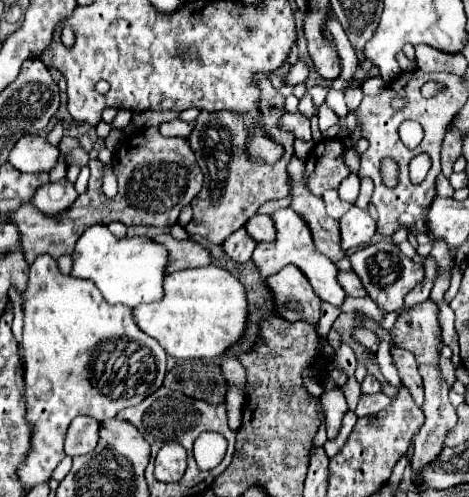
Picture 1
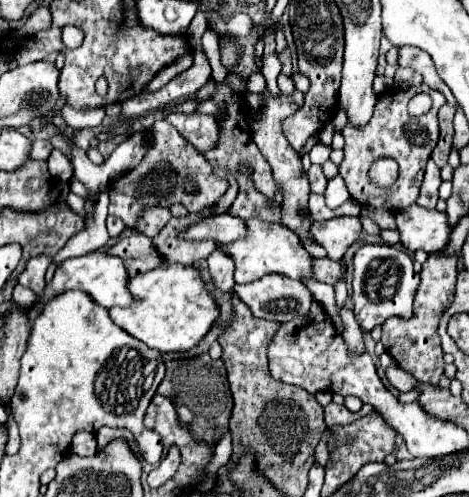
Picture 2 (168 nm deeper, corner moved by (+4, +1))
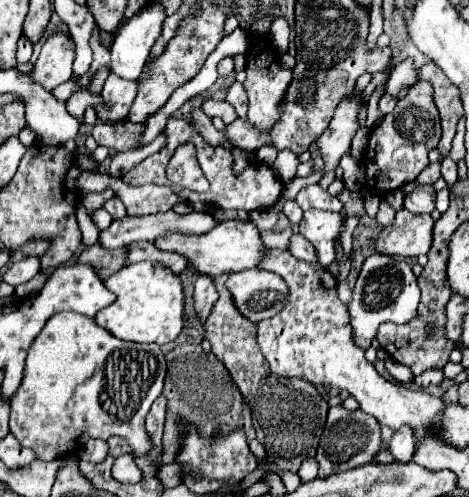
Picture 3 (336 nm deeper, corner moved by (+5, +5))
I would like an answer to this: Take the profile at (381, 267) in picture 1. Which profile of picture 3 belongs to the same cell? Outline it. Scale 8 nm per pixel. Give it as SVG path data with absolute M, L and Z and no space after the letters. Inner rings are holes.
M370 254L362 264L360 276L354 286L354 298L348 306L354 342L362 348L368 348L382 322L394 322L394 324L410 322L416 316L418 302L420 302L420 288L412 268L396 256Z

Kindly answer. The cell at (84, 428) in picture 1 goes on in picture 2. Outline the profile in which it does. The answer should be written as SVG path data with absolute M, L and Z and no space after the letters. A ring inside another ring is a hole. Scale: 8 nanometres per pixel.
M77 432L71 442L71 452L77 456L95 456L97 454L97 440L89 432Z

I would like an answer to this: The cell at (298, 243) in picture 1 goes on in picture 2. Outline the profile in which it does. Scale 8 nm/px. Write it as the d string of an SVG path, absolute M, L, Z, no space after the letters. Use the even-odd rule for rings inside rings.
M257 218L245 220L247 224L247 236L239 238L231 244L219 244L217 242L217 250L225 252L227 256L233 258L235 262L235 282L243 284L243 282L253 282L265 274L283 274L289 278L297 278L301 280L301 276L311 278L311 256L309 252L301 246L301 240L295 232L291 232L287 226L283 224L269 224L269 222L261 222Z

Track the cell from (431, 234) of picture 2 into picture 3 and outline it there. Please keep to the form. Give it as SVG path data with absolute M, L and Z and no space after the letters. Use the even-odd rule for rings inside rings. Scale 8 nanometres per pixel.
M402 208L396 212L396 220L390 228L374 234L376 252L388 256L416 258L420 254L428 254L432 244L434 218L430 214L412 214Z

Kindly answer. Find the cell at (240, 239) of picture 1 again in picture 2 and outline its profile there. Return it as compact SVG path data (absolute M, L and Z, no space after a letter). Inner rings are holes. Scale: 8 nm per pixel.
M213 252L207 258L207 266L209 266L211 280L219 292L229 292L235 286L235 280L231 276L231 272L235 270L235 264L231 264L231 260L223 256L223 252Z

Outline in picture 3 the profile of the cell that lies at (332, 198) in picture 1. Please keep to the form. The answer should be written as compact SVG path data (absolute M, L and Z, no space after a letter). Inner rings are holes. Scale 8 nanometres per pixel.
M318 184L314 186L306 186L298 192L296 202L302 210L310 210L310 208L318 208L318 210L332 210L332 212L340 212L344 210L342 200L330 196L324 188L320 188Z

